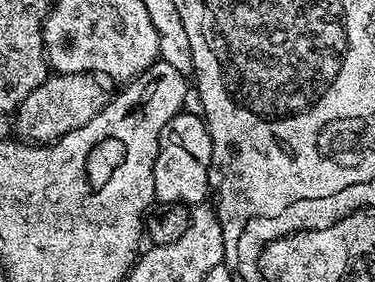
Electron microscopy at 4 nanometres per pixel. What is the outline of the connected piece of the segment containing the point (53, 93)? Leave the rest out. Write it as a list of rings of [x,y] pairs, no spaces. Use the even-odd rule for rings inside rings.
[[[54,73],[50,76],[47,76],[44,82],[42,82],[40,85],[36,87],[32,91],[32,93],[28,93],[28,97],[24,99],[24,101],[18,106],[17,112],[16,112],[16,118],[19,119],[19,123],[17,125],[16,123],[16,135],[19,140],[22,141],[29,141],[36,144],[43,144],[43,143],[53,143],[55,139],[59,139],[60,137],[64,137],[68,133],[72,133],[72,129],[80,129],[84,125],[88,125],[88,121],[90,120],[93,115],[99,115],[100,112],[106,108],[106,105],[109,103],[110,95],[107,94],[103,85],[103,83],[97,76],[93,76],[90,74],[60,74],[60,73]]]

